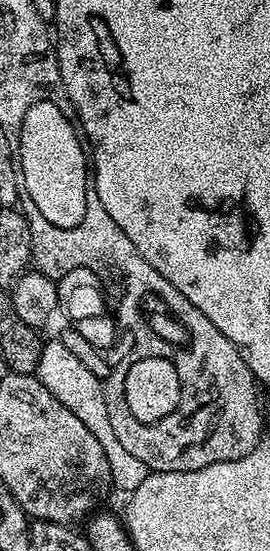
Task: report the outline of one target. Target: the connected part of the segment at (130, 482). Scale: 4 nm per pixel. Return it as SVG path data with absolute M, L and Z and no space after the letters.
M60 338L52 341L49 339L45 343L34 375L42 382L42 386L46 386L46 390L50 390L50 394L54 394L54 398L58 398L58 402L62 402L62 406L66 406L66 410L70 410L70 414L74 414L74 418L80 419L82 426L86 426L86 430L90 430L94 438L98 438L98 443L106 454L106 462L110 462L113 489L121 488L124 494L130 494L138 486L142 486L142 482L146 482L150 469L138 462L138 458L134 458L134 454L130 454L130 450L126 450L126 446L122 446L122 442L114 434L110 410L106 410L105 381L95 377L93 371L81 363L81 359L73 355L72 351L66 350Z

